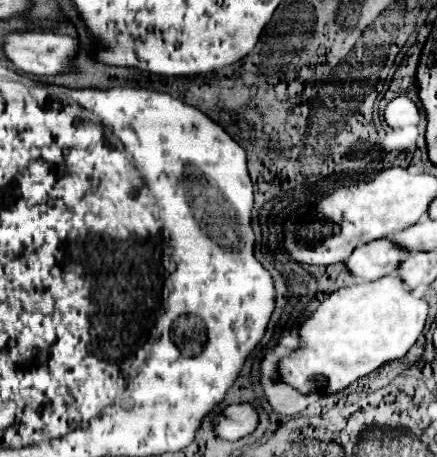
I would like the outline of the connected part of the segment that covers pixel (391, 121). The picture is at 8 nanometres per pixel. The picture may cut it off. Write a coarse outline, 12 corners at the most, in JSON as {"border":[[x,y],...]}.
{"border":[[406,95],[388,103],[384,121],[394,129],[416,125],[420,109]]}

